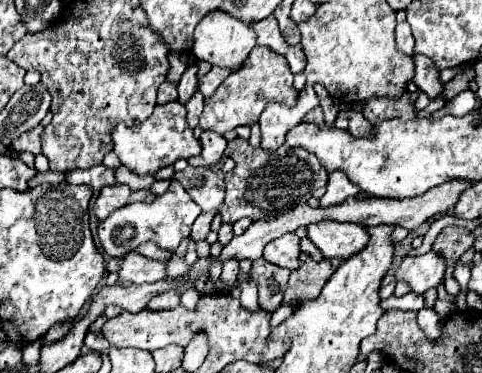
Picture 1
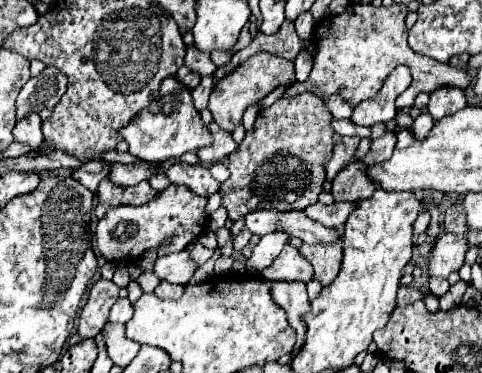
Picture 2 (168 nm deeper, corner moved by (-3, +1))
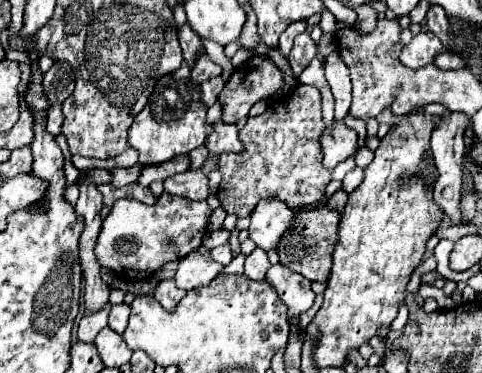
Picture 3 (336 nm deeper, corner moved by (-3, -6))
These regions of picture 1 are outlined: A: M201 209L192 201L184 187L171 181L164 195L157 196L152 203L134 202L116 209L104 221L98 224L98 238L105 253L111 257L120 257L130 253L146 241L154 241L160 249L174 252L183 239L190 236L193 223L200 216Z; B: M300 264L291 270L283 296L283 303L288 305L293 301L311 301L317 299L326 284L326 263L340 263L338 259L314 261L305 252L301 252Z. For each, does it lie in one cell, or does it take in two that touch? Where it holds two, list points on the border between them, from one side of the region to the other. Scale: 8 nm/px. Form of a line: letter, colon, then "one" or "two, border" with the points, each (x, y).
A: one
B: one

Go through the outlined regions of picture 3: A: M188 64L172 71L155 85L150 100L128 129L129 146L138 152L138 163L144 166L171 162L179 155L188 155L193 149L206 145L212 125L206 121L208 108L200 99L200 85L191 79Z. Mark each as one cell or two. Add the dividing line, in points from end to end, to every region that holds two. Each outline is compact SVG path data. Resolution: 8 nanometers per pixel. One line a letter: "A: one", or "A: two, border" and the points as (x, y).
A: one

